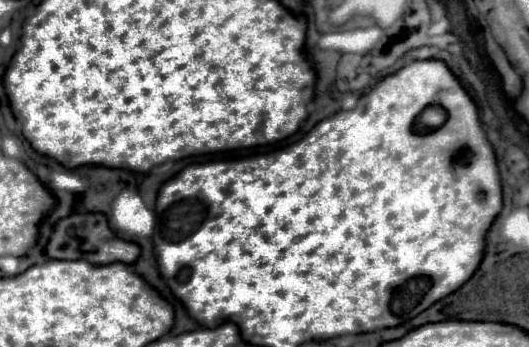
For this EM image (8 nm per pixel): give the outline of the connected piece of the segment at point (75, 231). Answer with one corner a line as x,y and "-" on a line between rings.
71,213
59,219
45,247
45,255
51,259
85,259
93,265
105,263
127,263
131,265
139,257
139,247
135,243
119,239
107,225
103,213

